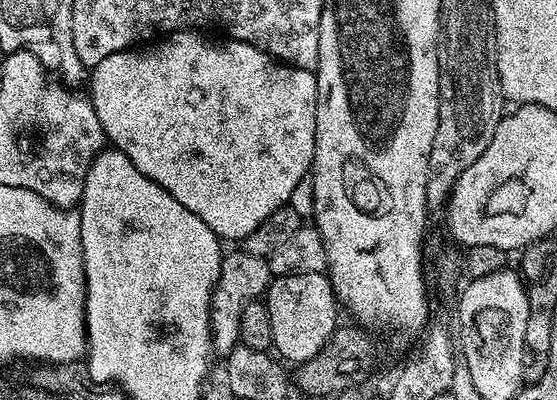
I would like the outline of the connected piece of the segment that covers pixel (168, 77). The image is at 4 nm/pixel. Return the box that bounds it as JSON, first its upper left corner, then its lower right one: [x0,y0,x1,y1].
[90,30,318,240]

